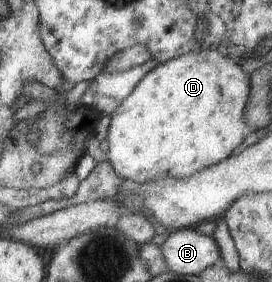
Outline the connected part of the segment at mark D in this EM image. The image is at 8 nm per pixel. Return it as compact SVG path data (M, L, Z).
M202 50L194 53L185 53L184 55L157 65L154 70L151 70L139 84L135 86L131 94L118 104L117 109L111 115L107 136L109 150L107 150L106 153L107 161L111 164L115 173L122 180L131 180L135 183L149 183L166 176L182 179L190 177L194 172L217 164L220 160L233 154L233 150L249 135L246 121L244 122L244 108L250 93L250 78L248 75L236 61L236 58L226 57L218 50Z

